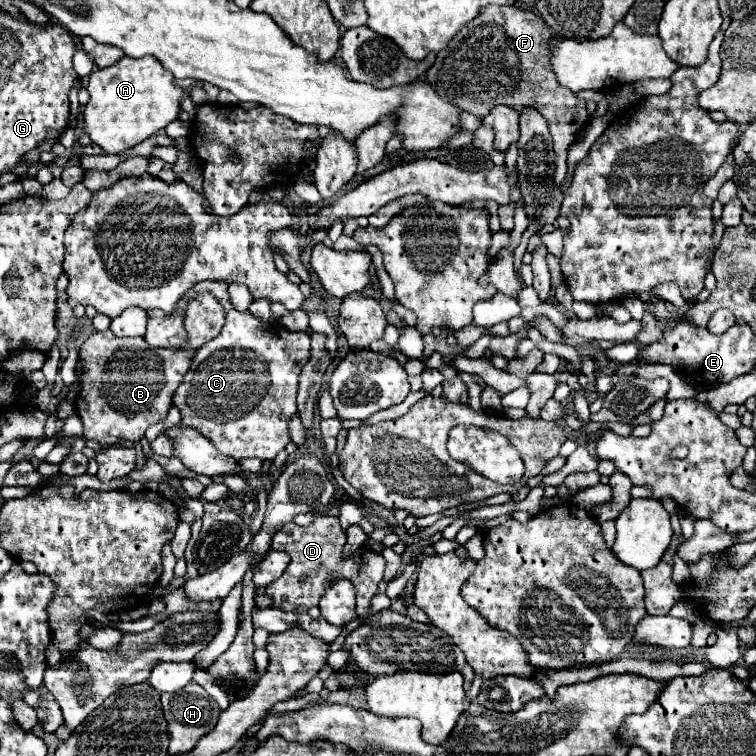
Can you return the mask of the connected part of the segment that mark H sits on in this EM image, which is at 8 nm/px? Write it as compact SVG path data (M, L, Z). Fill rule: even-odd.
M194 681L176 693L162 693L160 701L162 701L162 711L168 723L168 739L170 739L168 755L190 753L196 747L196 741L214 729L220 715L216 701Z

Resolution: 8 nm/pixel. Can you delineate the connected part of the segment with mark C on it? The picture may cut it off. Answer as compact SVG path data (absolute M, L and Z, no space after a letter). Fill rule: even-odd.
M234 307L226 313L226 325L220 335L208 341L192 359L192 367L184 381L174 393L174 405L182 413L182 427L190 427L208 437L218 451L224 451L236 459L258 457L272 461L278 451L290 443L288 421L296 415L296 393L298 377L308 363L310 337L306 333L286 331L278 323L264 323L250 311L236 311Z

